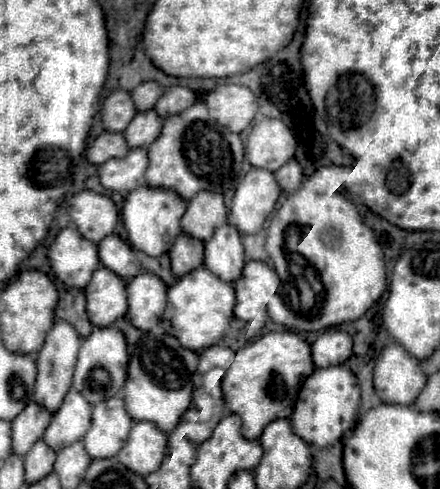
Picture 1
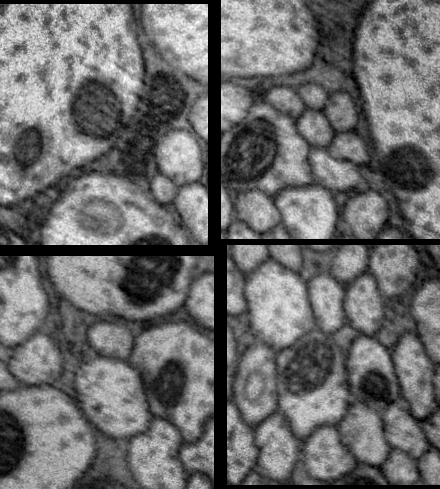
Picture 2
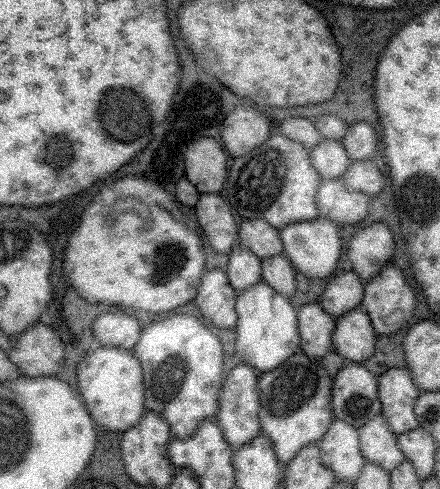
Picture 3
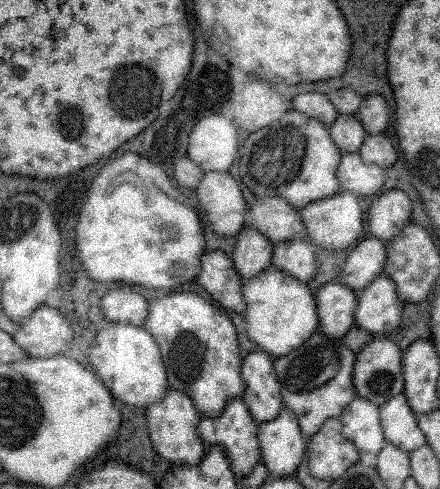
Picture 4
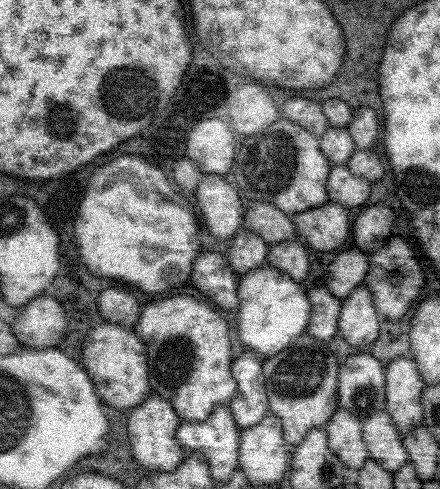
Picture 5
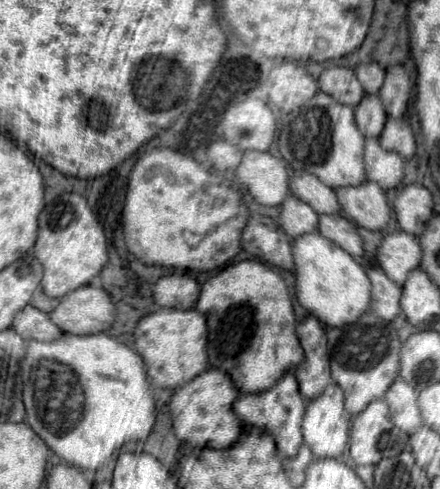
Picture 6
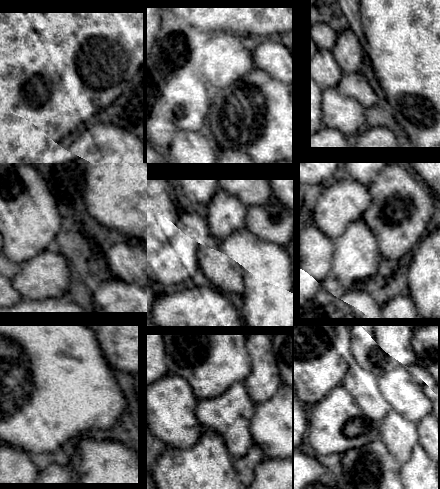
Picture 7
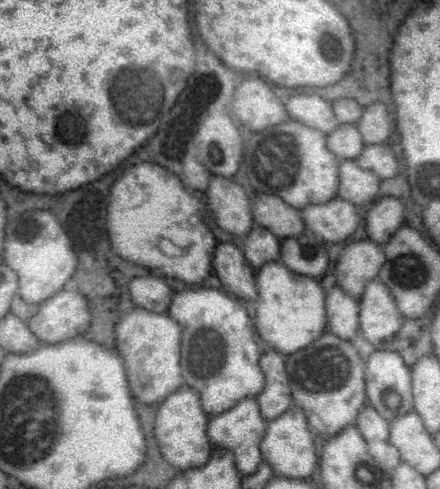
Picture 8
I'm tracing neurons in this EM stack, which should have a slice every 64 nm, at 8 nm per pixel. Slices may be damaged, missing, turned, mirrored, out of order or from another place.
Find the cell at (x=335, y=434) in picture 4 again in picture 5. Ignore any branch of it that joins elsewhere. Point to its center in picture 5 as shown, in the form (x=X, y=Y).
(x=315, y=470)

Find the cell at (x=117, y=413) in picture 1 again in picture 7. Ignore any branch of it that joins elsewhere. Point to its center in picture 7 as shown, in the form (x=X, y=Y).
(x=363, y=383)

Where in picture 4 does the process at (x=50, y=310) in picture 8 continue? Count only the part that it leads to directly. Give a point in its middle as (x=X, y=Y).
(x=45, y=334)

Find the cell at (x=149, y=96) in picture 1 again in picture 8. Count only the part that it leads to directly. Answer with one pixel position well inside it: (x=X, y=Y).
(x=347, y=112)

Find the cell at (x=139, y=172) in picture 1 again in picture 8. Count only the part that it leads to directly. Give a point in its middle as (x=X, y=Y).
(x=359, y=186)

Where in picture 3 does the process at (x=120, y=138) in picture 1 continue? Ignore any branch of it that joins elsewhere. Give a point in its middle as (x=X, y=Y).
(x=362, y=176)

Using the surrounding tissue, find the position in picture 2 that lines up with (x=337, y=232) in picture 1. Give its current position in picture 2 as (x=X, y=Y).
(x=90, y=213)

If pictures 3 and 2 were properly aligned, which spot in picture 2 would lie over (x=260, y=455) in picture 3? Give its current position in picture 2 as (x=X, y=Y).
(x=279, y=432)

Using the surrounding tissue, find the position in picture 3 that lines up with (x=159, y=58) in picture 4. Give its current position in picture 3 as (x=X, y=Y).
(x=147, y=83)

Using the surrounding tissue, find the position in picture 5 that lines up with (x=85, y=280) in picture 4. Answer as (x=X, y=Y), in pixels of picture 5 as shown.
(x=81, y=275)

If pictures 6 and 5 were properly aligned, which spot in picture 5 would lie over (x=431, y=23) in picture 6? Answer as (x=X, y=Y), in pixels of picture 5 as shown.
(x=404, y=73)

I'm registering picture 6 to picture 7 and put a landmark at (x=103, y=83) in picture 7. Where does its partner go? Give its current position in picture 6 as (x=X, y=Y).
(x=162, y=106)

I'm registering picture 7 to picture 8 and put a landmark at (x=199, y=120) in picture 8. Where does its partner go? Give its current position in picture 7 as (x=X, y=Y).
(x=166, y=82)

